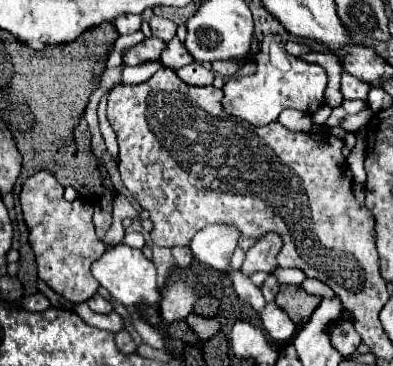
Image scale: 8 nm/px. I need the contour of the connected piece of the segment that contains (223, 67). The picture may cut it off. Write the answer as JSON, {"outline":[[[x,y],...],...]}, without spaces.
{"outline":[[[216,61],[216,63],[212,63],[212,67],[214,67],[214,71],[218,75],[228,79],[228,77],[232,77],[242,67],[242,63],[240,61]]]}

